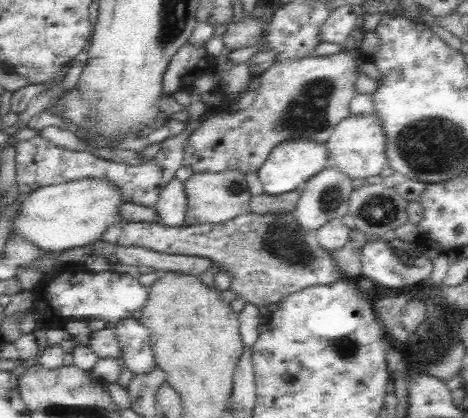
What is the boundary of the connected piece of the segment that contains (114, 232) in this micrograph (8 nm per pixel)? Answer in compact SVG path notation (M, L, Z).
M252 211L222 224L166 226L162 223L122 221L109 226L101 240L122 246L145 246L164 254L200 256L216 263L231 278L238 299L258 308L279 303L284 296L314 284L332 284L342 278L329 251L320 246L315 231L304 230L293 212L256 214Z

